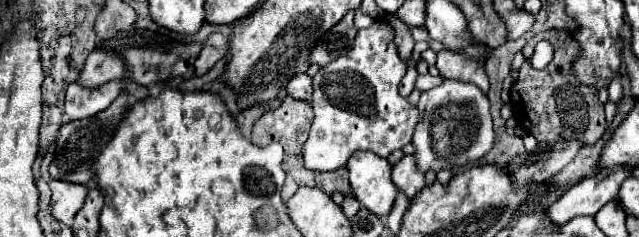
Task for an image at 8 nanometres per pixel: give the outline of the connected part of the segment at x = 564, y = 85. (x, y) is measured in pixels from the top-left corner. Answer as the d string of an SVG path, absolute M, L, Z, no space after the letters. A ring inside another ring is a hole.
M548 30L530 38L524 46L526 62L518 70L518 78L510 88L512 112L518 124L532 134L538 142L558 142L558 138L586 138L586 144L594 144L606 130L604 104L598 100L598 88L582 84L572 74L572 64L580 56L580 46L568 30ZM540 40L548 40L554 46L554 58L544 70L534 70L530 58L534 46Z

